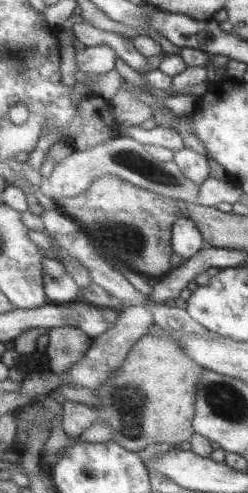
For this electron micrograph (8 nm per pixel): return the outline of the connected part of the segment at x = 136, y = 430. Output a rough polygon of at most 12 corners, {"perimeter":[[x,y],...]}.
{"perimeter":[[143,335],[60,426],[101,421],[133,452],[187,442],[203,367]]}

